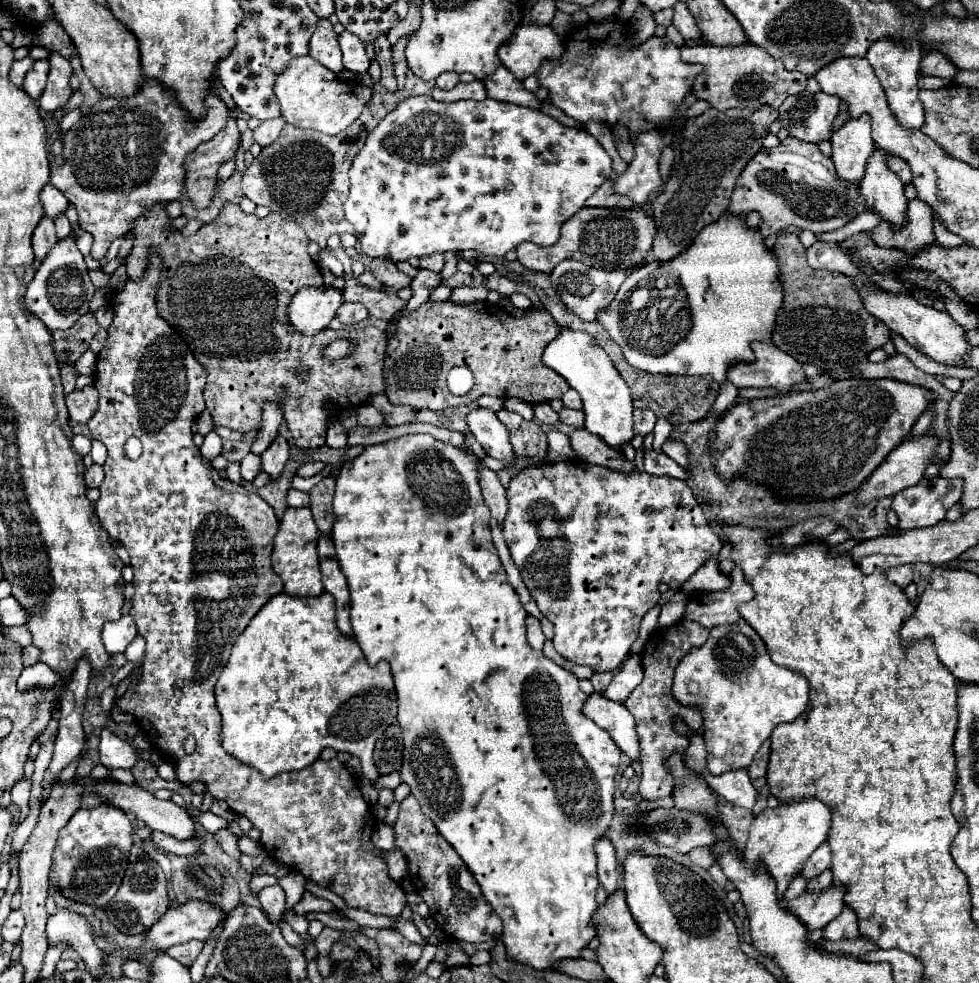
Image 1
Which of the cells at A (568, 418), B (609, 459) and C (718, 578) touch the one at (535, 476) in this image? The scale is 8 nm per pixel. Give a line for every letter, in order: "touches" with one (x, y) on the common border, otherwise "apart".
A: apart
B: touches (604, 466)
C: touches (698, 569)

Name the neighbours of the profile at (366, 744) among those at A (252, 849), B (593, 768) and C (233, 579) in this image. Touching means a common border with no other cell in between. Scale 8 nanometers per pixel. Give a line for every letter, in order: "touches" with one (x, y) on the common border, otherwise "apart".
A: apart
B: touches (390, 672)
C: touches (220, 715)

